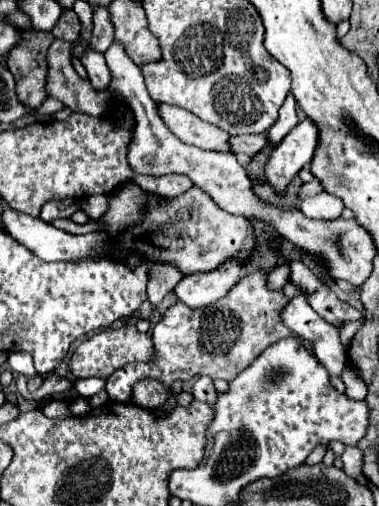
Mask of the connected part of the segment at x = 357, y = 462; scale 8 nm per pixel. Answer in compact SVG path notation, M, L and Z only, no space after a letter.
M345 446L341 460L343 460L343 470L347 472L347 476L359 476L361 474L363 456L361 456L361 450L357 446Z

